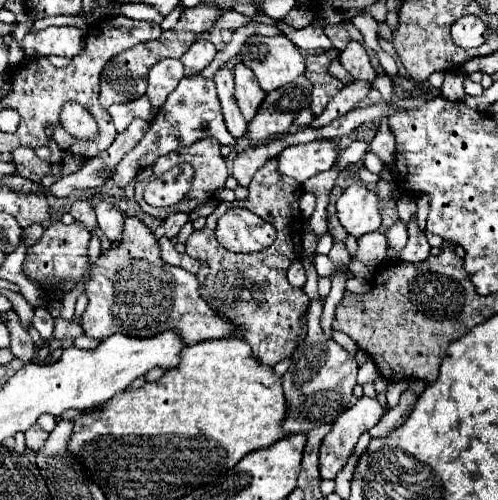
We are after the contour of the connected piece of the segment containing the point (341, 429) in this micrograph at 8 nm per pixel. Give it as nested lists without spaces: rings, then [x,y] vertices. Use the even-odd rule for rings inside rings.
[[[362,396],[332,424],[330,434],[320,446],[320,474],[324,480],[336,478],[352,456],[358,438],[376,426],[386,410],[388,406],[382,406],[376,398]]]

